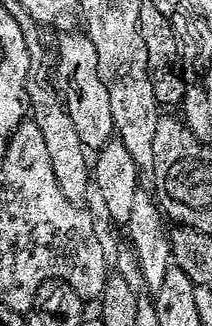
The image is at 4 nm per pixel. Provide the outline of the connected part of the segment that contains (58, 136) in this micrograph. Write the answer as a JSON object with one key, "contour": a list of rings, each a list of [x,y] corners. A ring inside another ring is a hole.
{"contour":[[[30,24],[30,28],[20,28],[24,46],[28,49],[28,73],[25,79],[26,99],[29,102],[35,124],[40,126],[44,144],[52,161],[53,174],[60,190],[69,201],[81,203],[92,182],[92,170],[86,149],[76,134],[76,126],[68,115],[65,96],[59,88],[56,75],[58,68],[58,41],[55,33],[50,34],[41,24]],[[86,156],[87,158],[86,158]]]}

